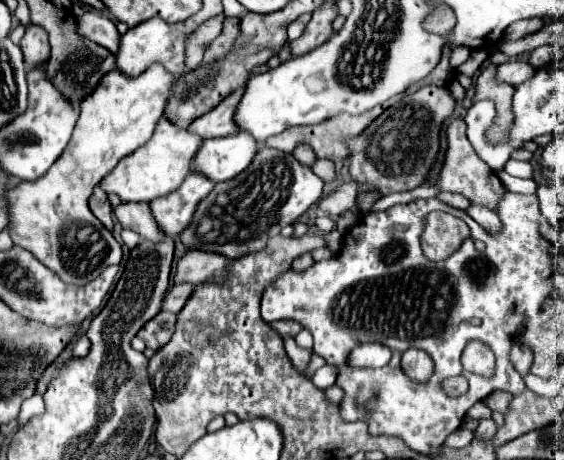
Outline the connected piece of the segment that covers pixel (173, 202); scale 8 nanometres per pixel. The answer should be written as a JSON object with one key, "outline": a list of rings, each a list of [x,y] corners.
{"outline":[[[192,171],[178,191],[150,201],[150,207],[162,225],[162,231],[168,237],[180,235],[192,223],[198,203],[214,189],[214,185],[216,181],[208,179],[200,171]]]}

